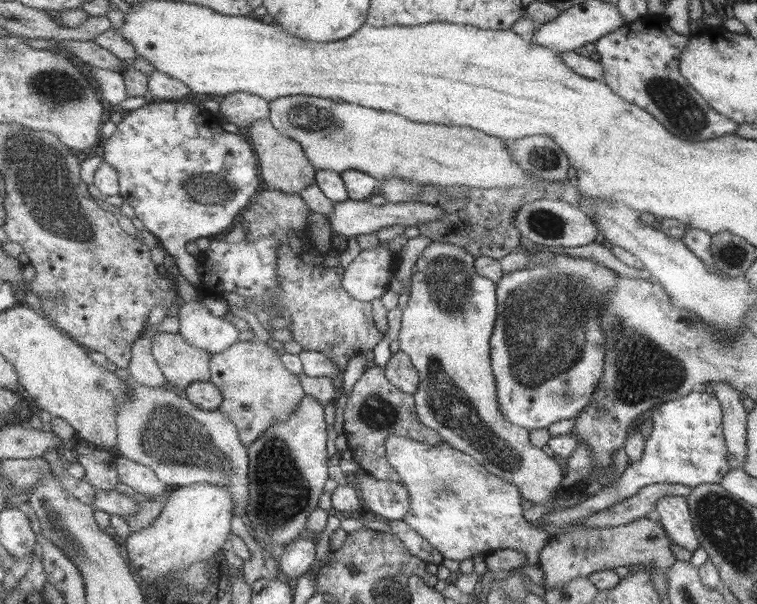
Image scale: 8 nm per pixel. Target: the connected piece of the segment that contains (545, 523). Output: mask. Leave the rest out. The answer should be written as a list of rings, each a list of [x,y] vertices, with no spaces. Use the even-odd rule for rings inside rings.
[[[701,388],[677,400],[658,405],[651,415],[652,430],[644,442],[641,458],[627,465],[620,477],[602,488],[597,494],[569,508],[552,510],[544,514],[540,523],[531,524],[547,534],[554,534],[560,526],[572,524],[594,512],[605,510],[623,499],[633,496],[640,488],[651,484],[683,484],[694,486],[715,484],[730,470],[725,457],[724,436],[721,426],[722,410],[714,395]]]

